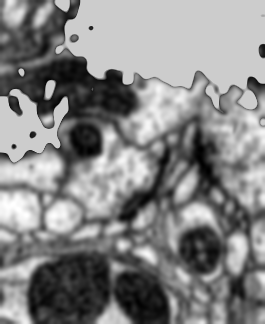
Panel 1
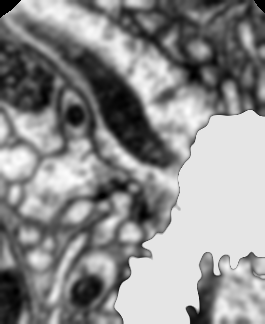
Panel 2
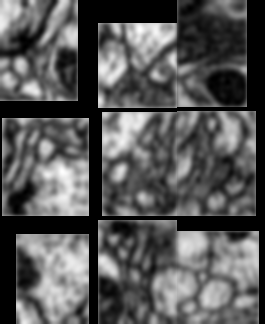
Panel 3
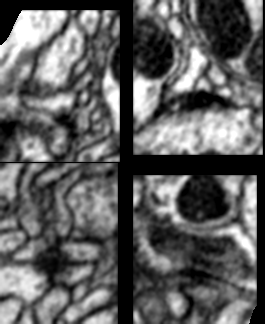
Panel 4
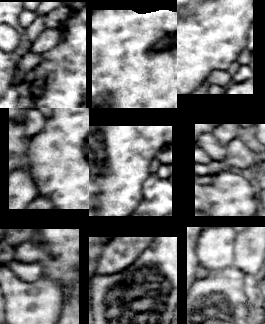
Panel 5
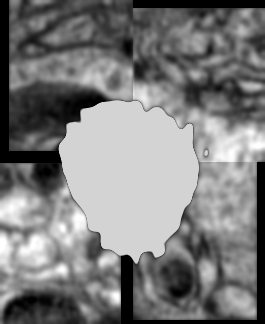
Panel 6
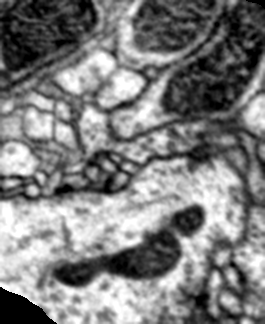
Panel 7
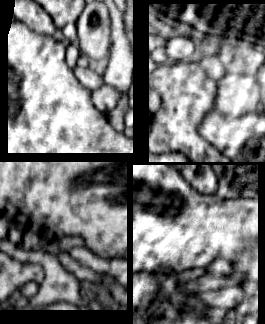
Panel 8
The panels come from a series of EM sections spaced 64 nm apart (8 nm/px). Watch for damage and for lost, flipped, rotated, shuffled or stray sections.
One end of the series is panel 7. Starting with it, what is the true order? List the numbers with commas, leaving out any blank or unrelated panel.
7, 5, 8, 2, 6, 1, 3, 4

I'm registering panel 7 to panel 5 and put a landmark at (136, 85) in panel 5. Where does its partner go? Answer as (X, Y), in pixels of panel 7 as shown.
(107, 257)

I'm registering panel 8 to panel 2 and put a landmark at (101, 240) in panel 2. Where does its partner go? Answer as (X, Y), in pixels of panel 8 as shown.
(115, 73)

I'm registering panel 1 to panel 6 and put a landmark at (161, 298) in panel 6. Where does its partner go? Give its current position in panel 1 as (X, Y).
(185, 272)

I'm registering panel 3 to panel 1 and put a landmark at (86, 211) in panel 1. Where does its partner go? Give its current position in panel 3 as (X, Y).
(244, 284)

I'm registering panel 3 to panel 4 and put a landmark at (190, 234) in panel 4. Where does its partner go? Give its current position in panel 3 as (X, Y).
(215, 54)

